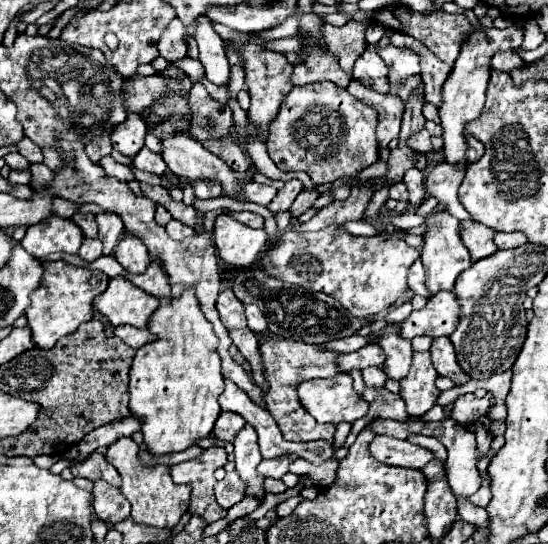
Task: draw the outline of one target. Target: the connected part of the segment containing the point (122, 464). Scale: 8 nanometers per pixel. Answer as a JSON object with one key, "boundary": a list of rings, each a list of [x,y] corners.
{"boundary":[[[122,437],[116,443],[112,443],[106,451],[106,461],[116,467],[120,473],[122,485],[120,493],[130,501],[132,505],[132,521],[138,525],[150,525],[150,527],[176,527],[180,517],[188,511],[190,503],[190,487],[176,485],[170,479],[168,467],[144,467],[138,459],[138,445],[130,437]]]}

